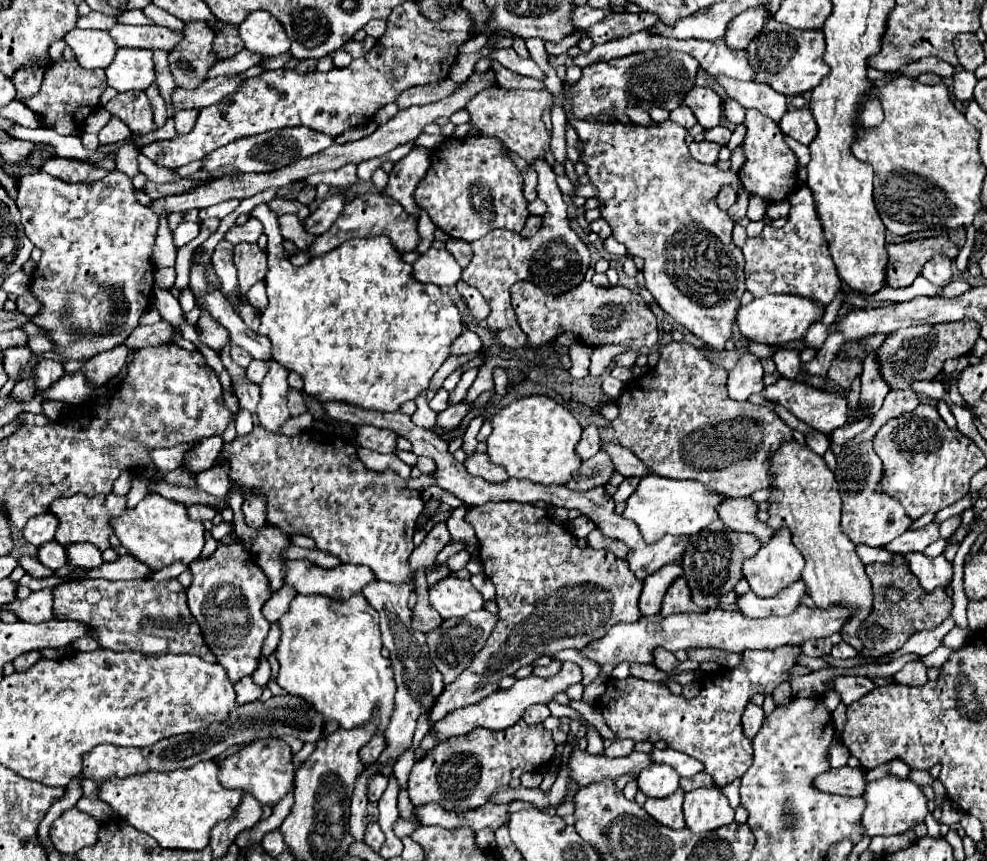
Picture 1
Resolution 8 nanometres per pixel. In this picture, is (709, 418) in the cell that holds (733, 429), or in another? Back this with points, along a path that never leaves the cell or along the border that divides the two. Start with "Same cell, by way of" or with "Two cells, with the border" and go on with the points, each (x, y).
Same cell, by way of (714, 434)

